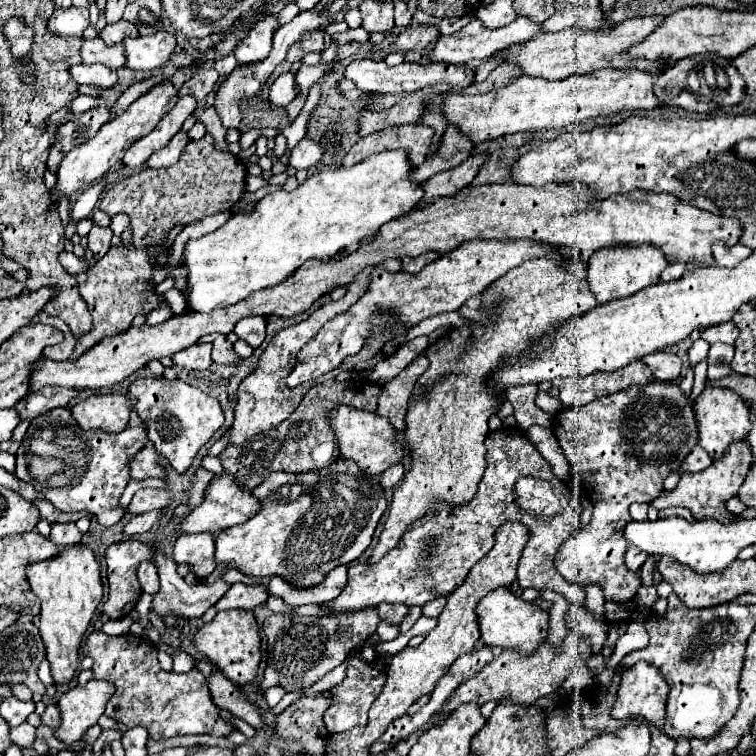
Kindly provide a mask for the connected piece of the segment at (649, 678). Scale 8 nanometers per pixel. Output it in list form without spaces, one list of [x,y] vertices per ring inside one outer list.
[[[636,662],[622,672],[612,718],[626,720],[630,716],[642,716],[648,722],[658,722],[666,714],[668,682],[660,676],[660,670],[648,662]]]

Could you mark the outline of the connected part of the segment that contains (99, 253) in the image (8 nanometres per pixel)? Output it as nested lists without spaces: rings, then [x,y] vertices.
[[[92,224],[92,230],[88,234],[88,248],[96,254],[96,260],[102,258],[108,252],[110,238],[112,238],[112,230],[110,228],[102,228],[98,224]]]

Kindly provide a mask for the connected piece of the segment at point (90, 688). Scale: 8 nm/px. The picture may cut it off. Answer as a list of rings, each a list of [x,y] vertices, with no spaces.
[[[90,680],[84,686],[64,692],[58,700],[60,726],[56,728],[54,736],[66,746],[72,746],[90,726],[98,722],[112,694],[114,686],[104,680]]]

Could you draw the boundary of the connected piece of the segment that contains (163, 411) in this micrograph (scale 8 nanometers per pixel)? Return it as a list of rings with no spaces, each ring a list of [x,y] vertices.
[[[160,376],[160,378],[134,380],[128,392],[136,398],[136,412],[144,422],[150,442],[154,442],[156,450],[162,452],[178,472],[188,470],[196,452],[210,440],[210,436],[224,422],[220,404],[212,396],[186,384],[180,378],[168,380]]]

